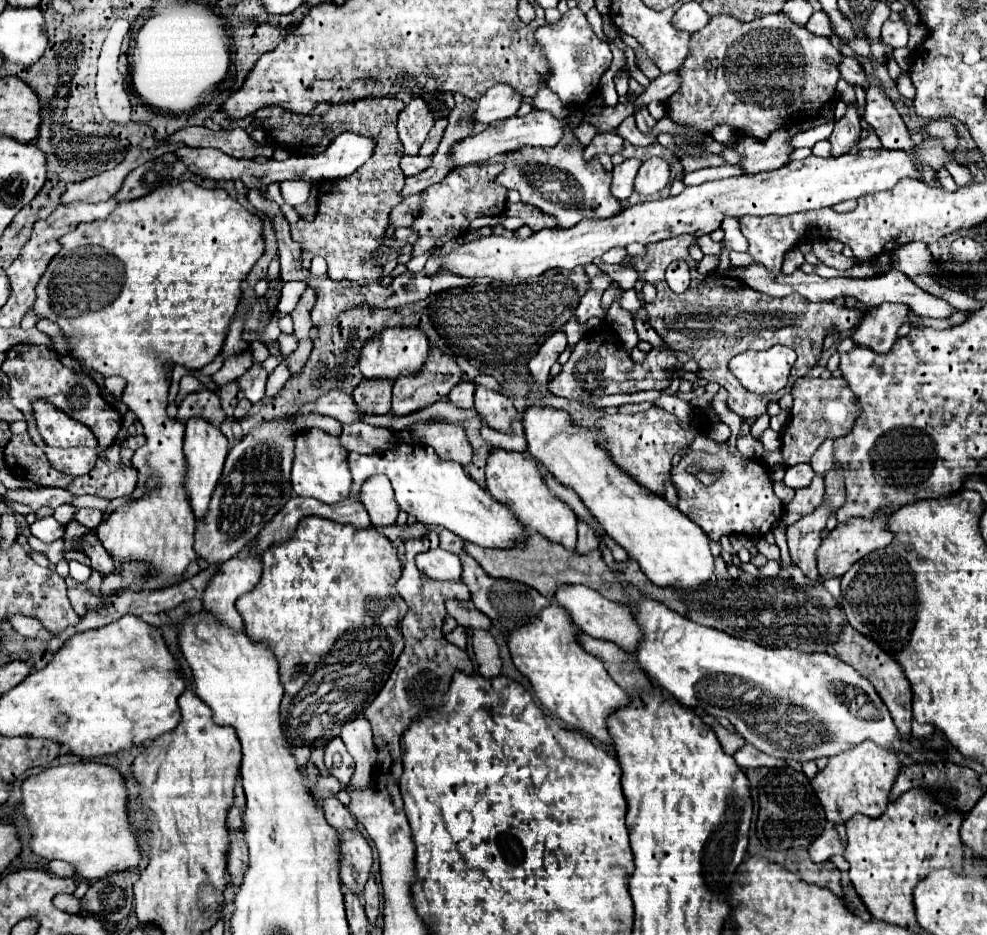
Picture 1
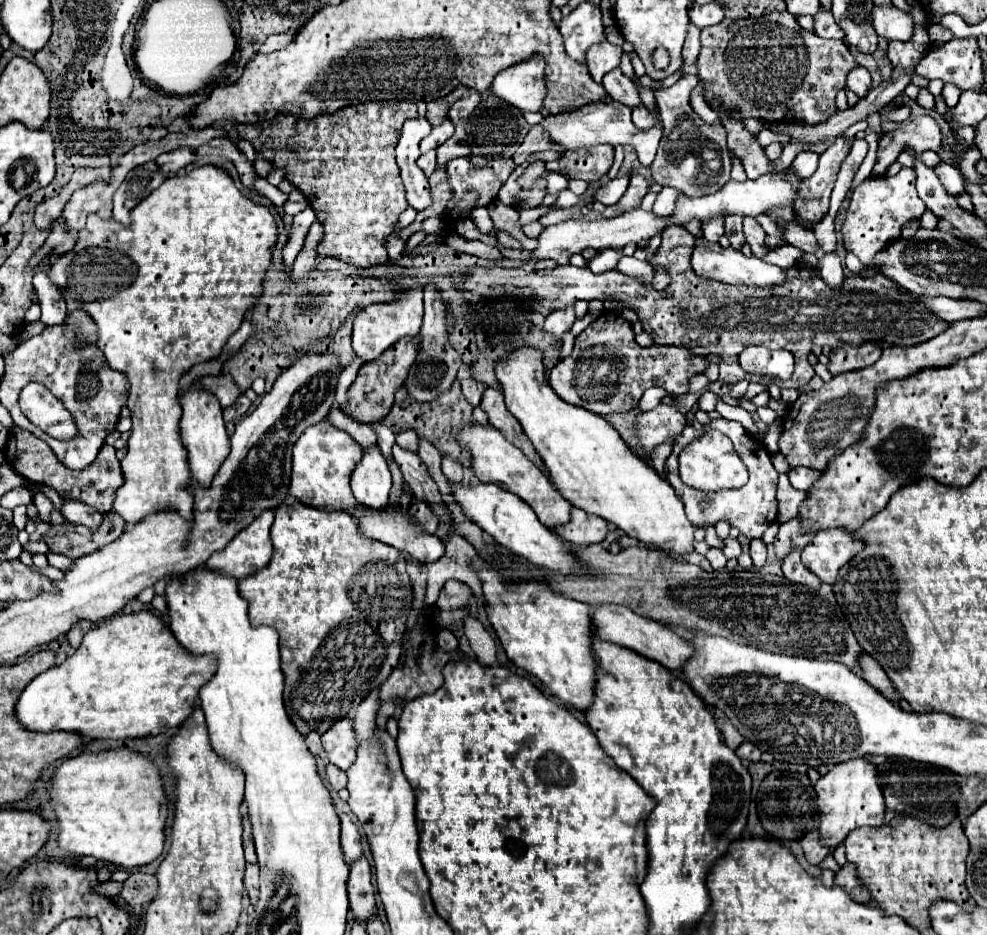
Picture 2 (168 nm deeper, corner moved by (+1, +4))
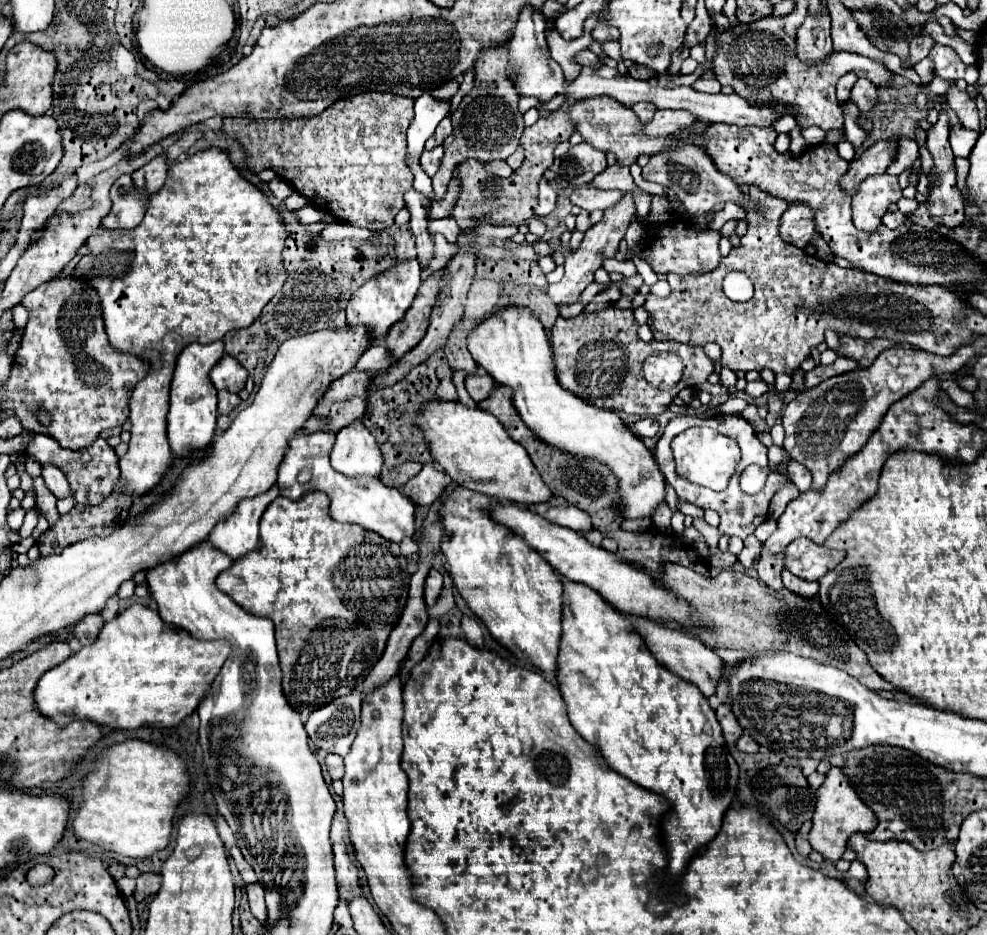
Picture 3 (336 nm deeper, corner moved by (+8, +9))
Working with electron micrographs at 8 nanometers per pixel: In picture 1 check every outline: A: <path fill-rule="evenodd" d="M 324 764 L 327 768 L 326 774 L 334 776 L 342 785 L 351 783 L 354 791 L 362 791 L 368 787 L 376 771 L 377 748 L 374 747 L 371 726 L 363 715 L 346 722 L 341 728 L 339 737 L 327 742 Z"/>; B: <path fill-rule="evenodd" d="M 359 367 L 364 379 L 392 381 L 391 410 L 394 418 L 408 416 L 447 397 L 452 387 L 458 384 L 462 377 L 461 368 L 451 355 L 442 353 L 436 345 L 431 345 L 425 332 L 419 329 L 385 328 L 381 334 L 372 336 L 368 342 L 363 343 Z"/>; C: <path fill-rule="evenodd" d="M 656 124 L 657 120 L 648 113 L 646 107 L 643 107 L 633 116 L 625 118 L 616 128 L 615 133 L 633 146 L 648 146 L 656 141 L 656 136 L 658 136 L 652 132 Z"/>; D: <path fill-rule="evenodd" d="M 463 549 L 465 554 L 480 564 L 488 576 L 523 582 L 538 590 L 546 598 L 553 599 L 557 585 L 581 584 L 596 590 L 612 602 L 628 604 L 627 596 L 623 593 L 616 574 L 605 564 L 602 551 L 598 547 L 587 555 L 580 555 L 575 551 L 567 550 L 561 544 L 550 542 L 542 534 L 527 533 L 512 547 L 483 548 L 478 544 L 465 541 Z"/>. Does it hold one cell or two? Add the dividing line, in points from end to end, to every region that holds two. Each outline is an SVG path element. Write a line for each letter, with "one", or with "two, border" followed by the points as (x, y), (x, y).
A: two, border (339, 736), (354, 760), (351, 782)
B: two, border (431, 345), (423, 368), (417, 373), (402, 373), (395, 380), (395, 383)
C: two, border (633, 115), (636, 125), (645, 134), (649, 134), (651, 131)
D: one

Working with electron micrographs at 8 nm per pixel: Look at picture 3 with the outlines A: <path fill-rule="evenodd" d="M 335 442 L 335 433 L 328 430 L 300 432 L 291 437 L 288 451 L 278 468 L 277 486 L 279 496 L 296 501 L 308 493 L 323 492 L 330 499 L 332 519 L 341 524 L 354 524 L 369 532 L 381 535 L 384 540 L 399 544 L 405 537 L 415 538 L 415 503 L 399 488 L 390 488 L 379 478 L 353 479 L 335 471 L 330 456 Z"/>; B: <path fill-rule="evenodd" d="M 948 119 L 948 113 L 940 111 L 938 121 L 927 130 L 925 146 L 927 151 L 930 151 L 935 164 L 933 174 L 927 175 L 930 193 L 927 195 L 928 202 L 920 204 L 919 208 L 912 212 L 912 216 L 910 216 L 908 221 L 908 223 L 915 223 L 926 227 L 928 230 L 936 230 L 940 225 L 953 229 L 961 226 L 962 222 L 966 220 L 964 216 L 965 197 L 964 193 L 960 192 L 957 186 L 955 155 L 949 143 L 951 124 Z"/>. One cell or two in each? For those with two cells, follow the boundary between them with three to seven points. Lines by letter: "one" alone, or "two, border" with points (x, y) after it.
A: one
B: one

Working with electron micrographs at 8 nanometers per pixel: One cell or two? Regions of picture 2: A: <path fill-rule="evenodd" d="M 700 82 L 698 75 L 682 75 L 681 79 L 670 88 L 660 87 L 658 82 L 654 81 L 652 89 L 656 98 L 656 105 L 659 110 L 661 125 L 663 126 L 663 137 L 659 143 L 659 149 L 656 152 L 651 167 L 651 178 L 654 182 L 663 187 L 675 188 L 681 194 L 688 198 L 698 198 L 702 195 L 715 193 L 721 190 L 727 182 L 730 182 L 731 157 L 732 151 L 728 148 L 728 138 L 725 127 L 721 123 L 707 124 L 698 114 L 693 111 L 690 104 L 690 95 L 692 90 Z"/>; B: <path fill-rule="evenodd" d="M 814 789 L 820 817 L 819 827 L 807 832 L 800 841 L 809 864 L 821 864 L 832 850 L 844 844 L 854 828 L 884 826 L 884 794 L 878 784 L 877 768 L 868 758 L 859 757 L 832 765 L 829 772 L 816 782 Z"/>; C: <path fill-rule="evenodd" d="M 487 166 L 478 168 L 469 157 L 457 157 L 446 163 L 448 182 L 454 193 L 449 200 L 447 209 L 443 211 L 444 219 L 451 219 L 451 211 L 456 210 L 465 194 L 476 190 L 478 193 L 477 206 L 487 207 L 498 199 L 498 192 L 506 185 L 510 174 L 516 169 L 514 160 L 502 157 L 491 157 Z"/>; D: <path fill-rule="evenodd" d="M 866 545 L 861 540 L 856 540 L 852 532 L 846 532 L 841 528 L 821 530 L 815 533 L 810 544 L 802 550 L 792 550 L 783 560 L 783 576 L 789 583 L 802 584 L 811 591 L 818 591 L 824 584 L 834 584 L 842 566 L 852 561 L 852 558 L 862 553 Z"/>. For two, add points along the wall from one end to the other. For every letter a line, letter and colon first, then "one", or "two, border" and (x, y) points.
A: one
B: two, border (818, 829), (820, 843), (831, 851)
C: one
D: two, border (802, 551), (800, 553), (800, 561), (822, 582)

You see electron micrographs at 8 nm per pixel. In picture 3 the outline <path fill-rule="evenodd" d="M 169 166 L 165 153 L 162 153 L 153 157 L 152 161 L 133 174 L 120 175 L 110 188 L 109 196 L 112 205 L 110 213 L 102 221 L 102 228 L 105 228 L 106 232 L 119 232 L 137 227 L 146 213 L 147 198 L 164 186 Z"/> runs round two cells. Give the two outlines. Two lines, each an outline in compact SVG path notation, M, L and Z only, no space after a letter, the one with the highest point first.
M162 153L153 157L152 161L142 166L141 169L137 169L136 172L131 174L131 177L135 185L145 191L145 195L149 197L151 193L157 192L164 186L168 177L169 166L165 153Z
M131 174L120 175L112 184L109 196L111 210L101 224L106 232L132 229L141 223L146 213L148 197L145 191L135 185Z

